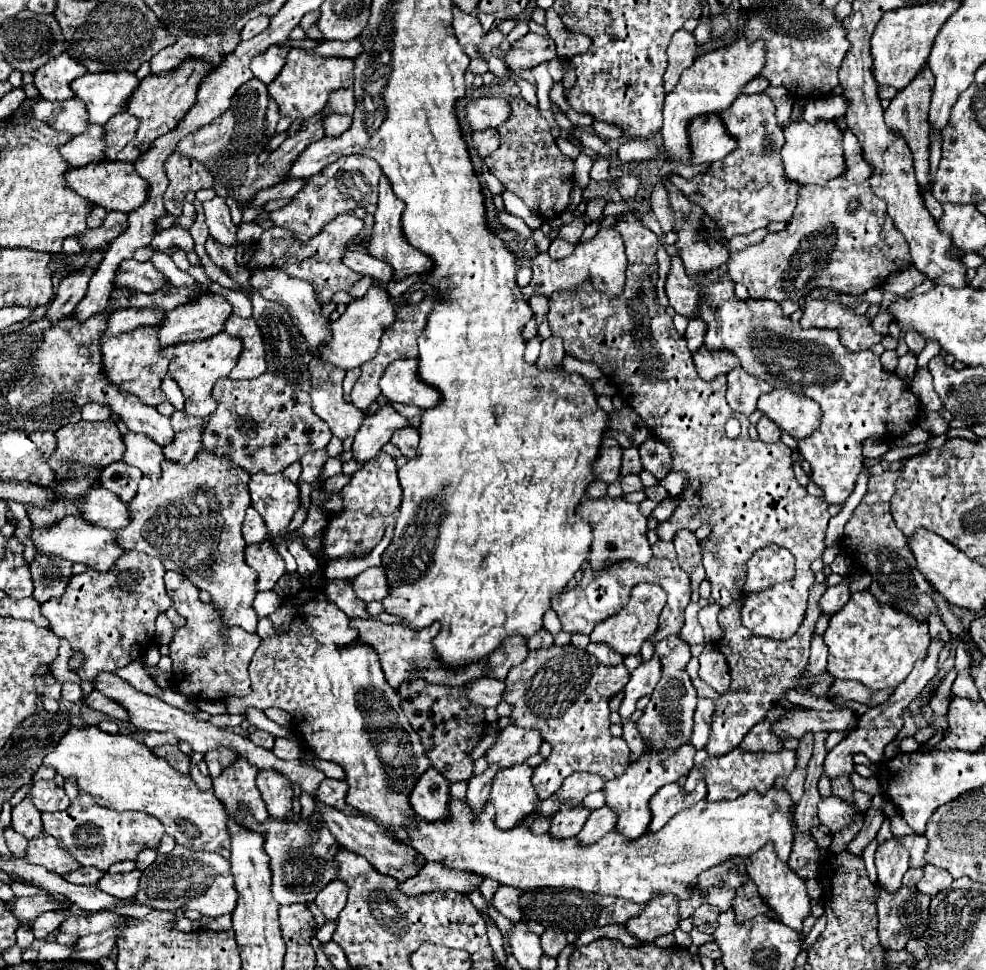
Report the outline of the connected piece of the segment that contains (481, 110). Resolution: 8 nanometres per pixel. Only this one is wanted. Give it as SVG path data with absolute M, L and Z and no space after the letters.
M471 99L465 105L465 121L473 131L481 131L487 127L499 127L509 117L509 107L505 99Z

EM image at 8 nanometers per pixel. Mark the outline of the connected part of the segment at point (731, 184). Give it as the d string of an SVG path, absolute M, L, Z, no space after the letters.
M753 93L753 95L739 95L735 99L735 103L725 111L721 113L721 119L727 127L727 131L739 139L739 145L733 153L729 153L723 161L719 163L713 163L707 173L699 179L699 181L685 181L683 177L671 177L673 185L683 191L691 201L699 203L707 215L719 223L719 227L723 227L725 231L725 237L731 239L733 235L747 235L759 227L767 227L769 223L773 221L789 221L791 215L793 215L793 209L795 209L795 201L797 201L797 191L799 191L799 185L793 183L793 181L787 181L785 175L783 175L783 163L781 163L781 157L779 157L779 151L781 151L781 145L783 145L783 129L777 127L777 121L775 121L775 107L773 107L773 101L767 93Z

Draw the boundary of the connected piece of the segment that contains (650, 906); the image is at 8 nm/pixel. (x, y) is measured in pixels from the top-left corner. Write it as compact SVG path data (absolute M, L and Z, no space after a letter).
M659 895L659 899L645 903L643 911L635 915L635 919L629 919L623 927L639 941L655 941L659 935L673 933L679 925L677 901L679 899L675 899L675 895Z

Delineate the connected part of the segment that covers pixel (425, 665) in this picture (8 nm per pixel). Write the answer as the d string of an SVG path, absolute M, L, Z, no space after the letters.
M351 619L351 627L355 627L359 631L359 637L355 643L363 643L369 645L371 649L375 649L385 679L393 689L399 689L399 685L407 679L407 677L421 677L427 683L437 683L437 685L447 685L447 687L461 687L463 683L471 681L471 679L479 679L485 675L485 667L475 663L467 669L461 671L447 671L441 667L441 663L435 659L435 651L431 645L433 635L439 633L439 623L435 621L431 627L425 627L421 631L411 631L405 625L397 623L397 625L385 625L379 619Z

